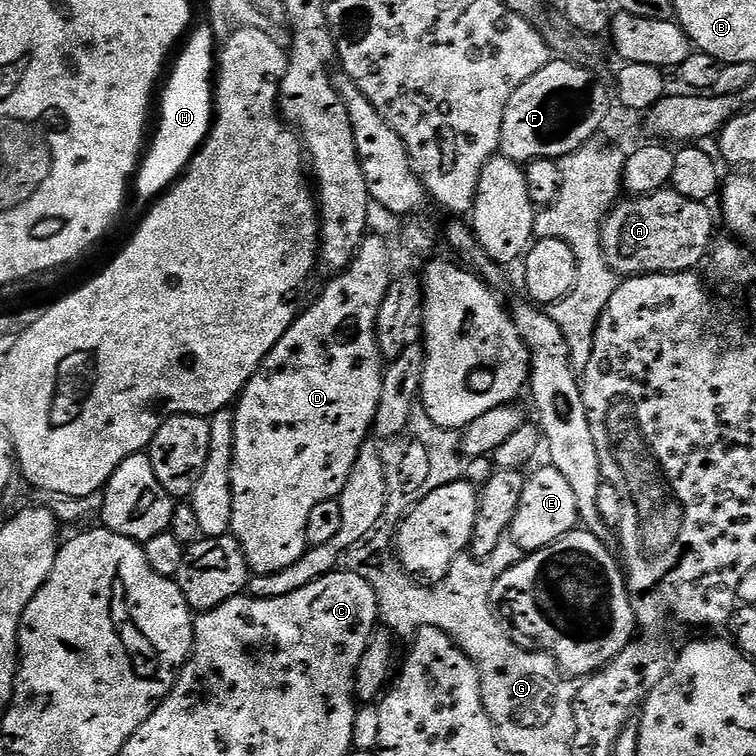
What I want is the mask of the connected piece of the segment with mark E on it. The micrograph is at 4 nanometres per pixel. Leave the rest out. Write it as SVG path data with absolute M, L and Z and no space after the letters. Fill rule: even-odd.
M545 466L537 470L533 476L527 477L522 490L522 502L518 502L518 514L514 514L514 522L510 529L510 539L524 554L537 552L562 538L568 532L577 531L580 524L578 501L574 498L574 489L558 474L558 470Z

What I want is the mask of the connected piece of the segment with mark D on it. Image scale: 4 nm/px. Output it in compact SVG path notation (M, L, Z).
M375 234L365 236L352 263L329 280L316 304L297 315L234 404L231 535L240 543L249 569L257 576L286 570L308 551L306 522L318 502L337 499L346 486L346 478L350 478L350 470L373 431L382 398L386 364L376 338L376 323L388 287L394 283L387 242Z

